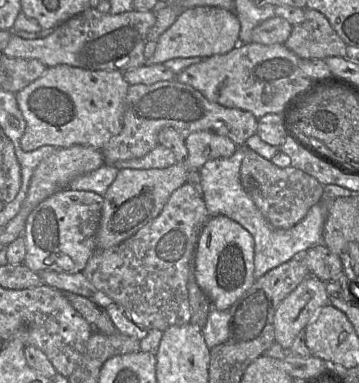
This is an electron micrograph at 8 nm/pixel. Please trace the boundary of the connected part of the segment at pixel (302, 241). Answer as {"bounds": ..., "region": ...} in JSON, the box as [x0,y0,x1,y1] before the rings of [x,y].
{"bounds":[200,147,327,277],"region":[[[238,147],[235,153],[226,158],[207,161],[200,169],[202,197],[211,217],[225,215],[242,225],[254,238],[254,277],[263,276],[266,272],[294,257],[299,257],[310,247],[322,242],[327,208],[323,199],[312,206],[306,216],[289,229],[273,227],[262,212],[248,196],[240,181],[241,163],[244,158],[243,148]]]}

